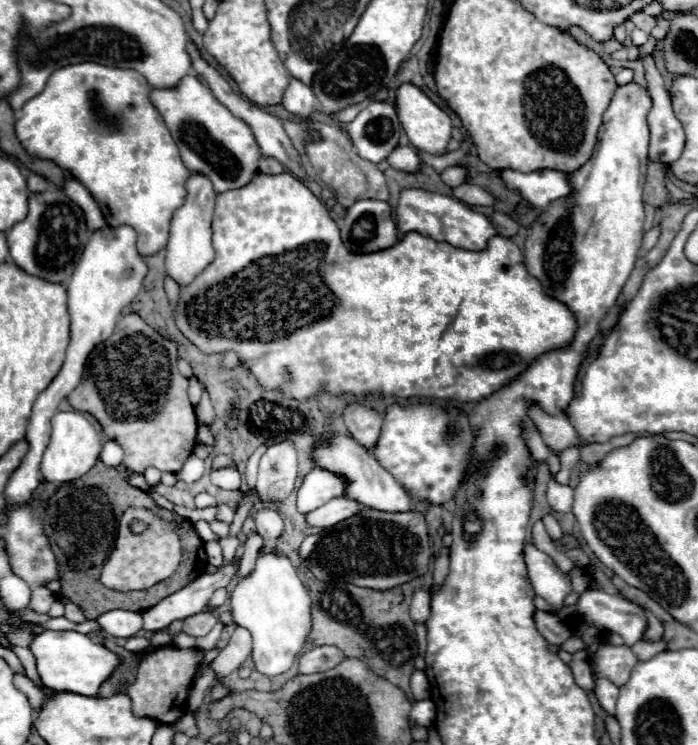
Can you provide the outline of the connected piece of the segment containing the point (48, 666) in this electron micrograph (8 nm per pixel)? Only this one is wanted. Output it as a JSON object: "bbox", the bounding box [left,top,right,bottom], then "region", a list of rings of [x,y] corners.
{"bbox":[30,631,118,697],"region":[[[42,631],[32,639],[30,651],[36,657],[36,669],[44,687],[58,693],[66,691],[94,697],[98,687],[118,665],[118,657],[112,651],[108,651],[104,645],[92,643],[88,635],[78,631]]]}

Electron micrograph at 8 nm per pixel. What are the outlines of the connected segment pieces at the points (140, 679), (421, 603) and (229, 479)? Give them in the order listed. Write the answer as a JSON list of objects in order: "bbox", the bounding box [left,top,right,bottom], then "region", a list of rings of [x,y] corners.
[{"bbox":[124,645,202,725],"region":[[[164,645],[152,649],[150,653],[142,653],[136,681],[124,689],[124,693],[132,701],[132,713],[136,717],[150,717],[164,725],[176,723],[180,719],[180,709],[186,705],[186,699],[190,695],[190,687],[200,661],[202,653],[198,649],[180,649],[174,645]]]},{"bbox":[410,589,430,623],"region":[[[418,589],[410,603],[410,617],[414,623],[424,623],[430,617],[430,593]]]},{"bbox":[212,467,240,489],"region":[[[226,467],[226,469],[218,469],[212,471],[212,483],[222,487],[222,489],[240,489],[240,473],[236,467]]]}]

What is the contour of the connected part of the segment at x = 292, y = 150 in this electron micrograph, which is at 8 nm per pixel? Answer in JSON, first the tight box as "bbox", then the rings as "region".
{"bbox":[188,43,306,179],"region":[[[188,43],[188,53],[192,55],[192,65],[194,65],[194,69],[196,69],[198,75],[208,83],[208,87],[210,87],[212,93],[214,93],[214,97],[216,97],[222,105],[226,105],[236,117],[240,117],[240,119],[244,119],[244,121],[248,123],[248,127],[252,129],[252,133],[254,133],[254,137],[256,137],[256,141],[258,141],[258,145],[260,145],[260,149],[262,149],[262,153],[264,153],[266,157],[274,157],[276,161],[280,161],[280,163],[282,163],[292,175],[296,175],[298,179],[304,179],[306,173],[304,173],[304,167],[302,167],[300,153],[298,153],[298,149],[292,145],[290,137],[286,135],[286,131],[284,131],[284,127],[282,127],[282,121],[276,119],[276,117],[272,117],[270,113],[266,113],[262,107],[254,105],[252,101],[236,95],[236,93],[230,89],[228,81],[224,81],[224,79],[220,77],[220,73],[218,73],[214,67],[210,67],[210,65],[200,57],[200,53],[198,53],[198,49],[194,47],[194,43]]]}

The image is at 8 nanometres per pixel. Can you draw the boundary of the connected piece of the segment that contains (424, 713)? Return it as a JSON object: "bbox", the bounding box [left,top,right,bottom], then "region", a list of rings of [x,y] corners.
{"bbox":[410,699,436,725],"region":[[[430,699],[424,701],[414,701],[412,703],[412,711],[410,711],[410,721],[418,723],[418,725],[432,725],[434,717],[436,717],[436,705]]]}

